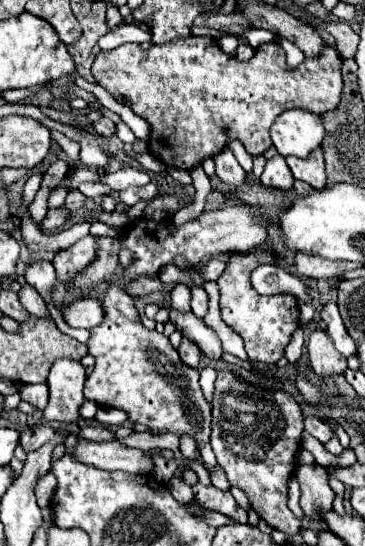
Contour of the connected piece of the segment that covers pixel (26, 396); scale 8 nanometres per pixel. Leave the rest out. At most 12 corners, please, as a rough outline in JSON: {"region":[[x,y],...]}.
{"region":[[47,383],[21,385],[23,401],[37,409],[47,407]]}

